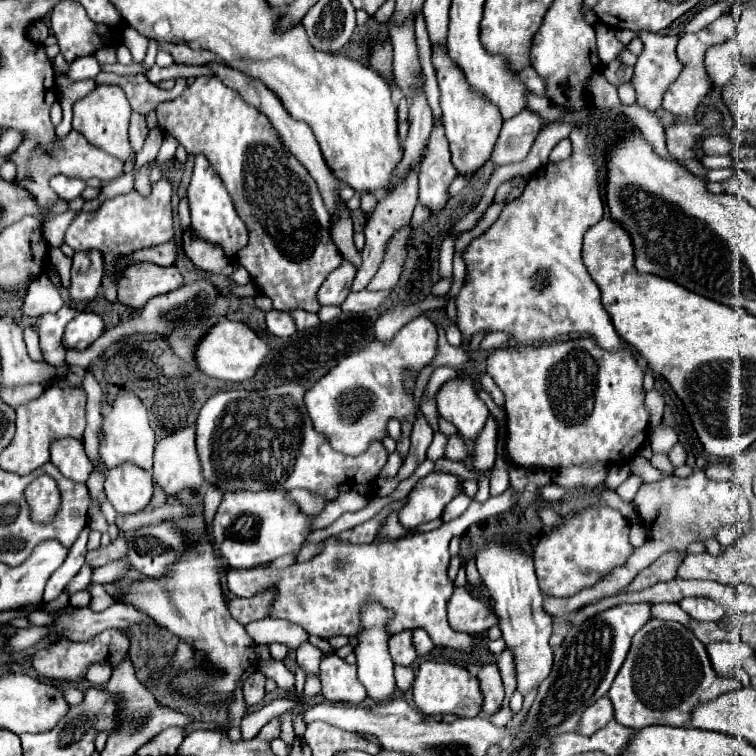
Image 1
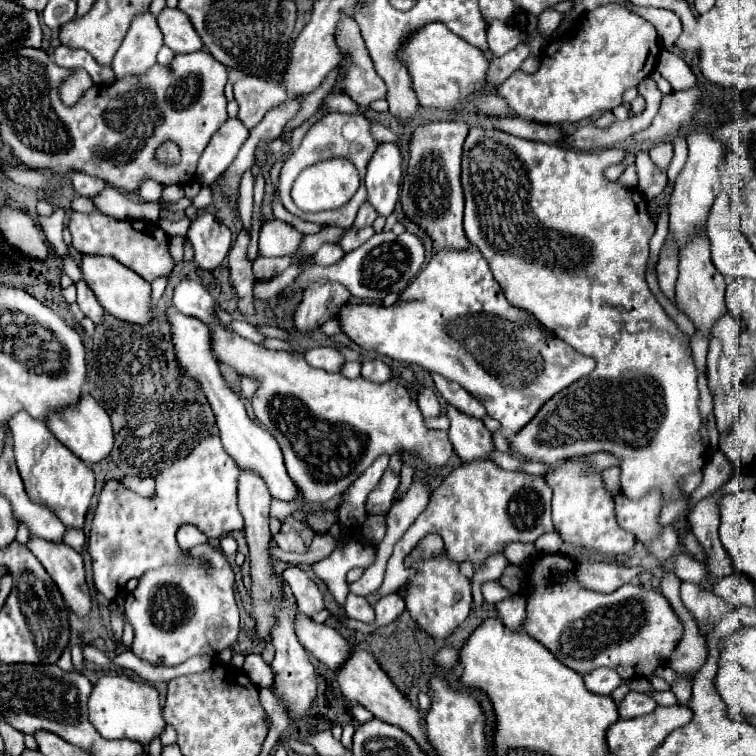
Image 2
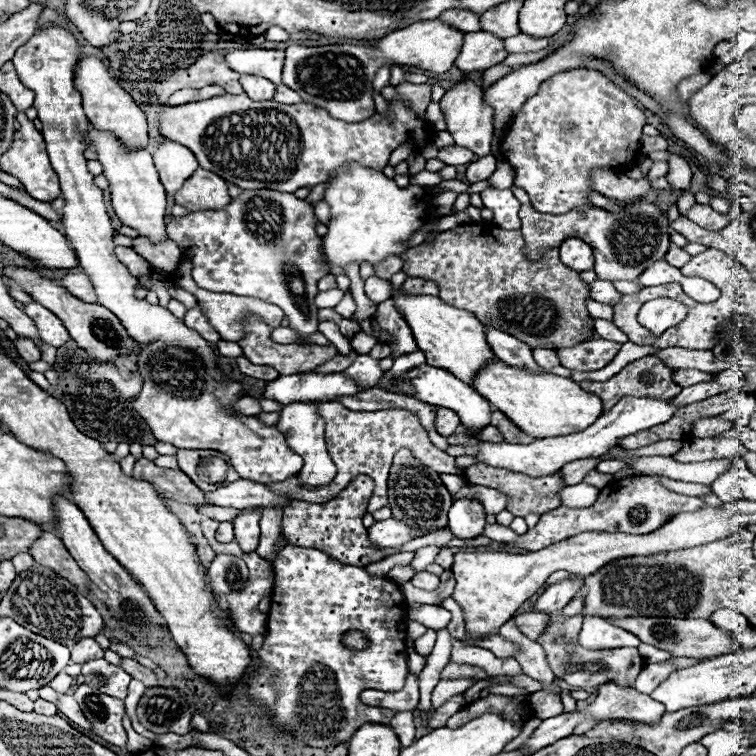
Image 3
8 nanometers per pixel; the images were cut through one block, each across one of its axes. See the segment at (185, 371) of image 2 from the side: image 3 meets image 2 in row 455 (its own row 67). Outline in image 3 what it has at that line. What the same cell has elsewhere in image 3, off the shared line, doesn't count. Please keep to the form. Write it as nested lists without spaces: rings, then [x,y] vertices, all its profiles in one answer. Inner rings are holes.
[[[234,50],[228,52],[224,58],[228,68],[238,74],[264,76],[274,84],[280,84],[282,80],[282,50]]]

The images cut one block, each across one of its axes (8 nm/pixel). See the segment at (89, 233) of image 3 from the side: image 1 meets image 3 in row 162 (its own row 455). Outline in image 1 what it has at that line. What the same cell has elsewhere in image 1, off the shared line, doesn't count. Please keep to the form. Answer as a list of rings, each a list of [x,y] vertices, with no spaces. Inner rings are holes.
[[[62,438],[50,446],[52,464],[62,472],[62,476],[74,482],[86,482],[92,464],[84,452],[84,444],[76,438]]]

